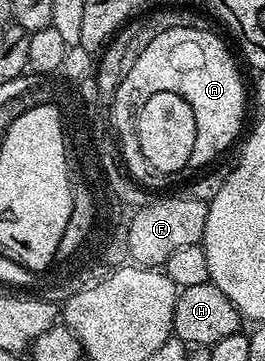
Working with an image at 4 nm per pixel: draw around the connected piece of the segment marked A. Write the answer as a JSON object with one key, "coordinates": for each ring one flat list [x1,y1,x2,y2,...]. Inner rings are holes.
{"coordinates":[[166,28,163,32,162,29,155,31,148,46,144,46,140,58,136,58,132,70,128,70,124,86,119,86,115,94,118,102,112,102,111,106,116,106,116,110,120,106,120,114,128,116,126,106,130,102,126,100,130,96,126,90,130,88,132,106,149,100,152,94,180,94,180,98,192,106,194,116,214,116,214,148,225,153,229,144,239,139,238,131,246,116,246,100,248,104,248,88,242,85,242,76,238,73,239,61,235,53,231,52,216,33,205,32,202,28]]}

